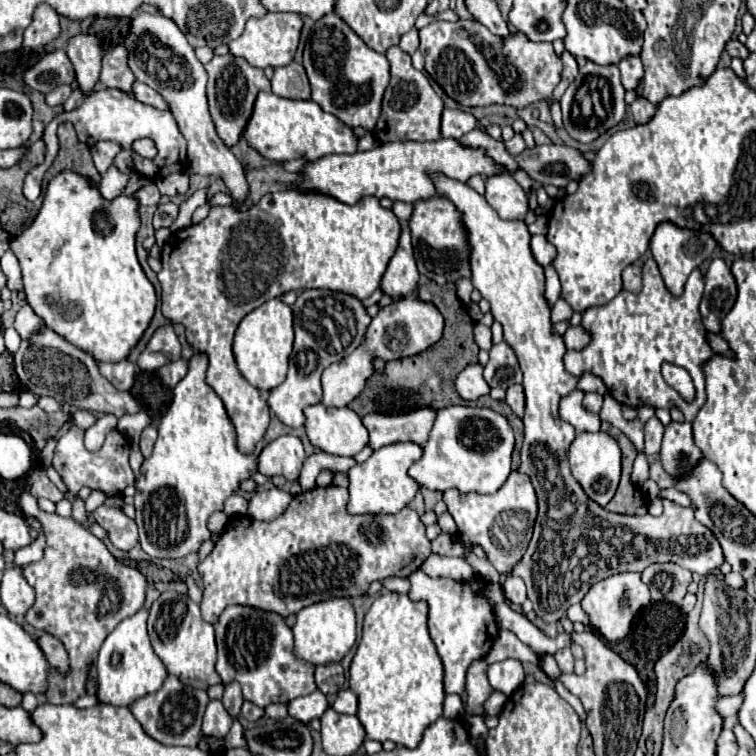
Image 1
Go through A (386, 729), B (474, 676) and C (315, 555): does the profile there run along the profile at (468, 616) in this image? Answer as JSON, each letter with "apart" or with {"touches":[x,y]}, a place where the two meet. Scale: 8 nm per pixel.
{"A":{"touches":[431,638]},"B":{"touches":[467,670]},"C":{"touches":[413,571]}}

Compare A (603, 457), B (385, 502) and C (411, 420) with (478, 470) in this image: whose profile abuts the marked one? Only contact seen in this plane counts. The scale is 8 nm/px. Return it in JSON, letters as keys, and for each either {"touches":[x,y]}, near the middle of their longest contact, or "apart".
{"A":"apart","B":{"touches":[411,465]},"C":{"touches":[430,429]}}

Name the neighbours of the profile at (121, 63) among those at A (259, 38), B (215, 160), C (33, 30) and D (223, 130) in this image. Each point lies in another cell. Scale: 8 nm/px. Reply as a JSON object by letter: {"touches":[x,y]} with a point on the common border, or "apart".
{"A":"apart","B":{"touches":[128,63]},"C":"apart","D":"apart"}

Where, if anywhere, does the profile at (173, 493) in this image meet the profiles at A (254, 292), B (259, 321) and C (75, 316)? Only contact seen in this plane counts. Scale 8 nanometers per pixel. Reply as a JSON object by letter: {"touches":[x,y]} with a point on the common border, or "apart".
{"A":{"touches":[222,402]},"B":"apart","C":"apart"}

